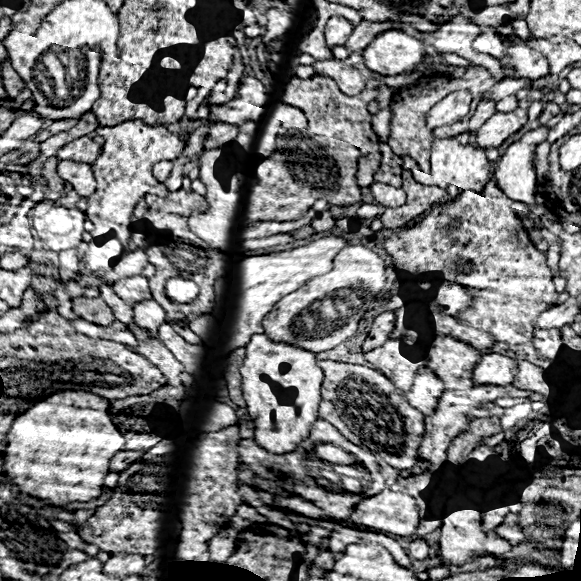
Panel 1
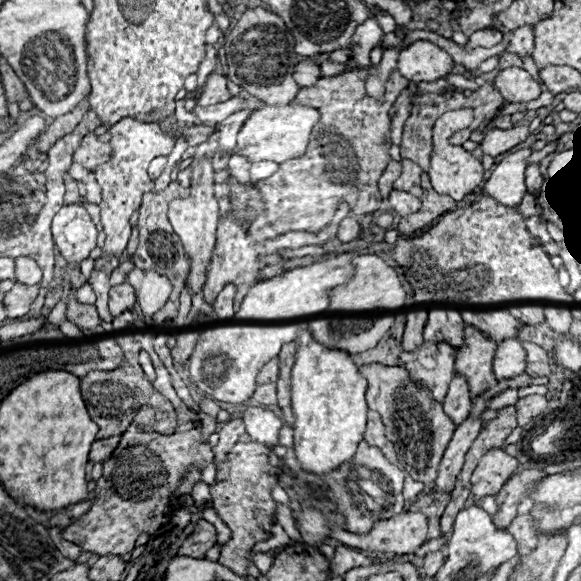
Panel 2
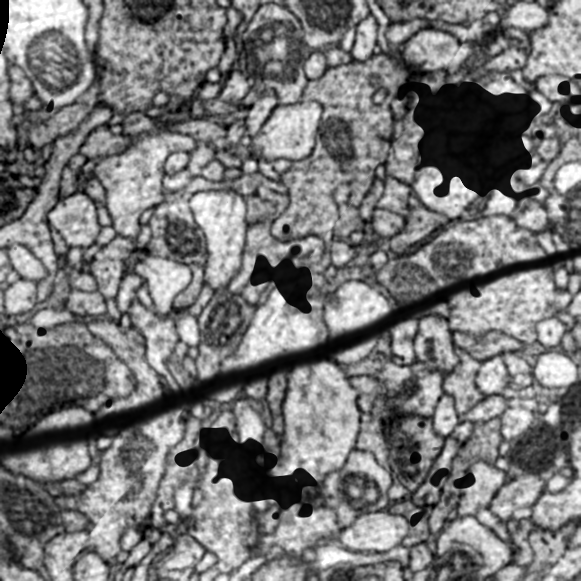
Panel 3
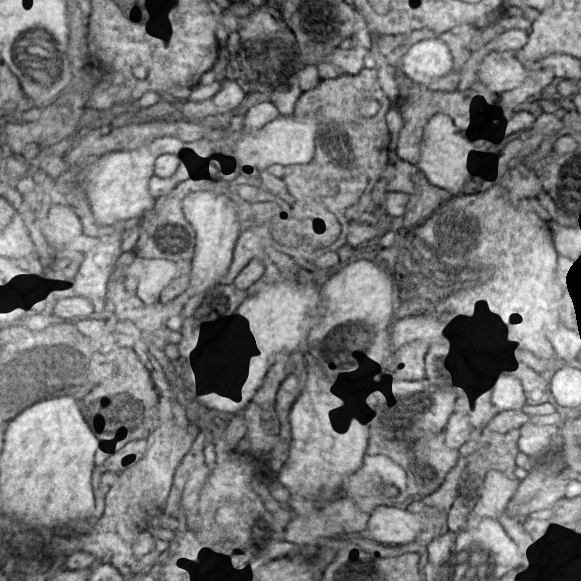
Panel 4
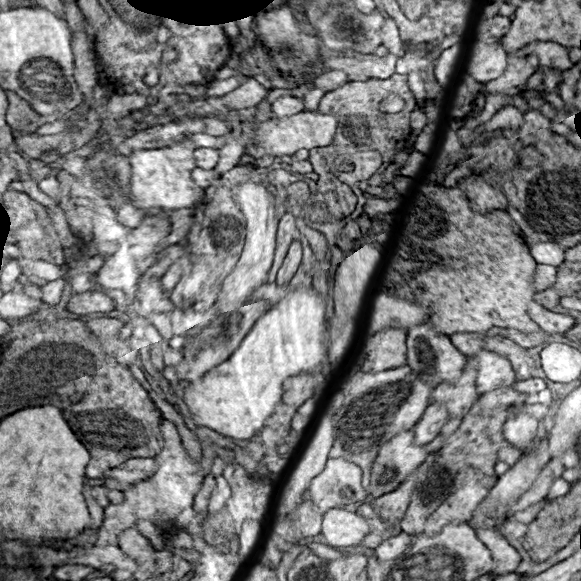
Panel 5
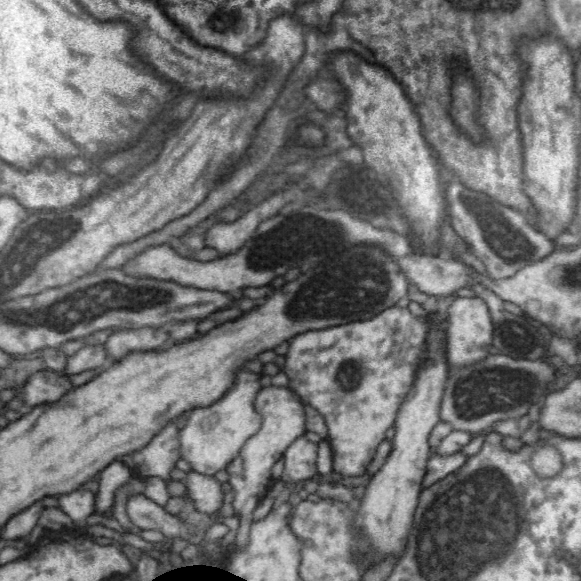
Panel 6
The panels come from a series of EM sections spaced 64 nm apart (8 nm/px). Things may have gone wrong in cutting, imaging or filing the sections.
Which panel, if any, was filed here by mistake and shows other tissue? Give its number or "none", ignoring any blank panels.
6

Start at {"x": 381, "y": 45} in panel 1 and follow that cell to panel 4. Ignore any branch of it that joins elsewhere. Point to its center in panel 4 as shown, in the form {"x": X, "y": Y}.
{"x": 427, "y": 61}

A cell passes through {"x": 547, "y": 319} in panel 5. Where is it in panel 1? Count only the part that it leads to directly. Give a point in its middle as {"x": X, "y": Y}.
{"x": 547, "y": 343}

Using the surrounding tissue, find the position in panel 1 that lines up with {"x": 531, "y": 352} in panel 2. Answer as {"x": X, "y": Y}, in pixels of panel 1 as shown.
{"x": 516, "y": 366}

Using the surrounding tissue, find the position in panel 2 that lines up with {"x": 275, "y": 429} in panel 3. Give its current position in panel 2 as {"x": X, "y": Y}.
{"x": 286, "y": 426}

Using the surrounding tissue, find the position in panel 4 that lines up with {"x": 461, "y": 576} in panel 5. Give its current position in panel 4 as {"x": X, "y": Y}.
{"x": 493, "y": 572}

